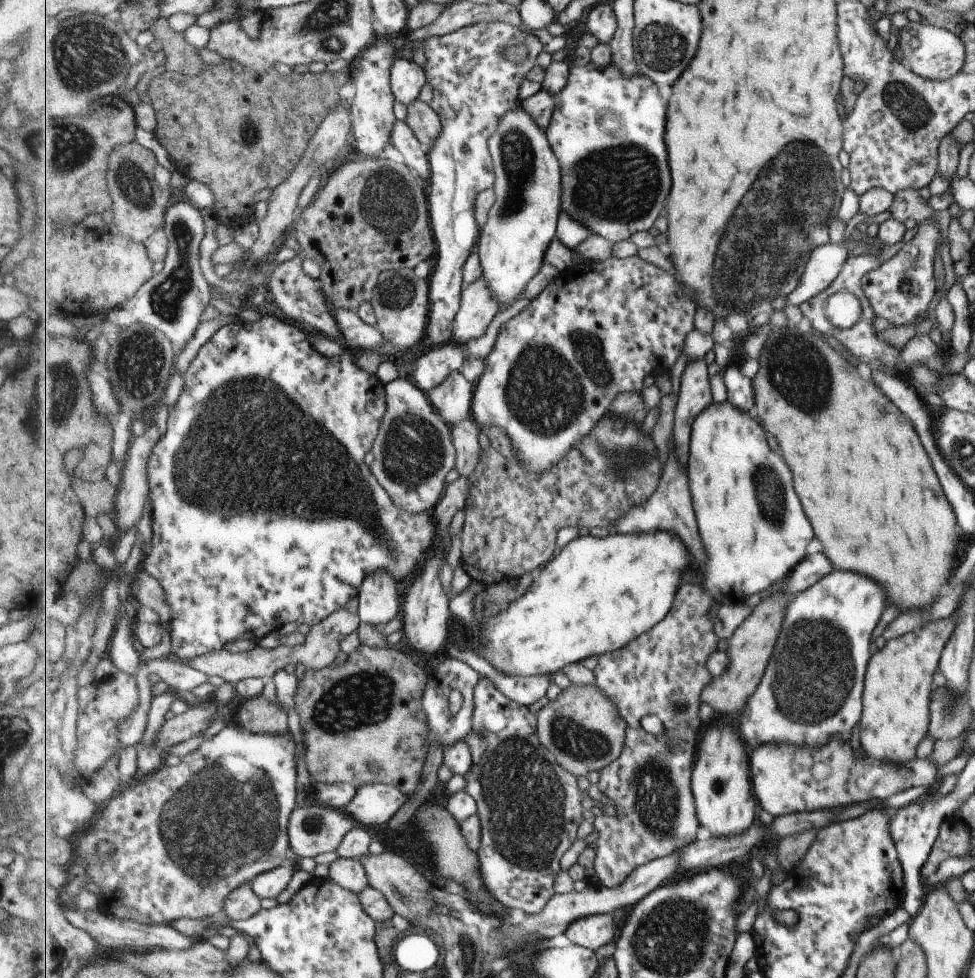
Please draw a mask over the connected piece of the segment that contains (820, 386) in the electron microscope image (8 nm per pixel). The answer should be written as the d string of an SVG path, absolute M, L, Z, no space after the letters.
M787 325L785 328L771 335L758 356L759 369L754 378L754 393L757 408L757 416L761 418L763 426L781 442L783 456L787 462L791 462L791 470L795 470L795 488L799 490L799 496L803 498L803 510L807 510L807 518L811 518L811 526L815 526L815 538L823 546L823 554L829 558L833 568L841 570L853 570L861 572L875 582L879 582L893 604L899 604L901 610L907 608L921 608L927 606L939 592L939 588L947 582L953 566L955 566L955 550L957 550L957 526L955 516L951 512L951 506L947 504L939 482L931 470L929 458L913 430L913 424L905 414L901 414L885 396L879 392L871 382L861 380L861 376L855 372L855 368L849 366L849 362L843 355L833 349L823 339L815 337L811 331L800 325Z

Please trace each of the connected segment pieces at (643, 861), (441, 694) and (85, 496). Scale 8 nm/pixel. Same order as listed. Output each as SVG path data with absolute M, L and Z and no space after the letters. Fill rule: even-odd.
M685 582L679 588L671 614L658 625L622 649L597 656L599 662L593 670L595 684L617 703L628 726L625 749L612 765L601 770L597 783L600 792L611 802L605 804L603 810L596 812L594 817L594 826L598 831L594 863L601 885L610 889L623 885L640 866L649 865L674 852L681 852L697 841L701 824L696 798L691 790L691 774L705 726L700 718L702 692L715 678L709 670L708 660L719 650L720 638L715 634L714 623L709 620L709 608L713 601L716 601L715 598L701 586ZM649 712L661 718L667 728L665 735L653 736L641 728L641 718Z
M444 658L443 660L438 661L437 664L435 664L433 673L431 673L430 676L428 677L426 694L424 696L424 709L426 710L426 713L428 714L428 723L430 724L430 740L428 741L428 747L433 739L441 740L442 750L444 752L444 750L447 747L454 745L454 742L465 741L466 738L470 736L471 732L473 732L473 728L474 728L474 692L475 692L476 686L478 685L478 682L480 681L480 677L481 677L480 674L474 668L471 668L471 666L469 666L469 664L467 664L466 662Z
M106 478L96 483L77 480L74 489L88 514L97 516L100 512L113 512L116 508L117 494L119 490L115 490L115 486Z

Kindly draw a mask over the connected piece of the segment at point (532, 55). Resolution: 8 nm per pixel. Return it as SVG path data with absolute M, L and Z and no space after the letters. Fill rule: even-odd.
M483 21L452 33L428 38L425 42L427 62L424 66L433 88L430 105L439 114L442 129L438 141L429 150L430 172L428 197L436 238L436 264L430 273L430 325L424 342L427 346L447 344L454 338L454 322L462 305L464 266L478 246L482 228L476 218L478 196L496 183L490 138L499 122L519 105L519 88L527 72L538 65L543 44L536 36L525 34L511 23ZM526 44L528 59L524 63L508 61L502 52L513 45Z

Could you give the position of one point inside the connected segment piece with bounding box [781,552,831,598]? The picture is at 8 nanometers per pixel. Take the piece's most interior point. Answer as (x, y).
(811, 569)

